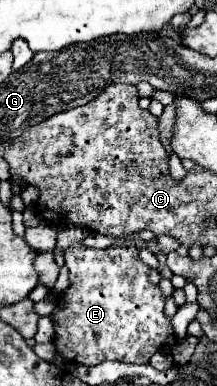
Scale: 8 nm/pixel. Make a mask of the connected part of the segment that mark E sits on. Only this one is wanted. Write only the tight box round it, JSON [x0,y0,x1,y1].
[51,243,173,365]

